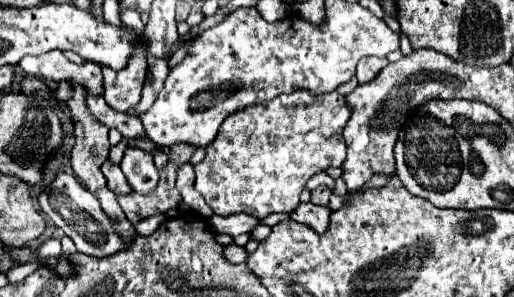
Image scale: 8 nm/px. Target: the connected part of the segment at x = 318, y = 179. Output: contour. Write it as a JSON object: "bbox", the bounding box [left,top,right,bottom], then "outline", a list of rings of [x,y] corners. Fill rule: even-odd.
{"bbox":[306,173,334,191],"outline":[[[316,173],[308,183],[306,183],[306,187],[312,191],[312,189],[316,189],[318,185],[326,185],[328,189],[334,189],[334,179],[332,177],[328,177],[326,173]]]}

